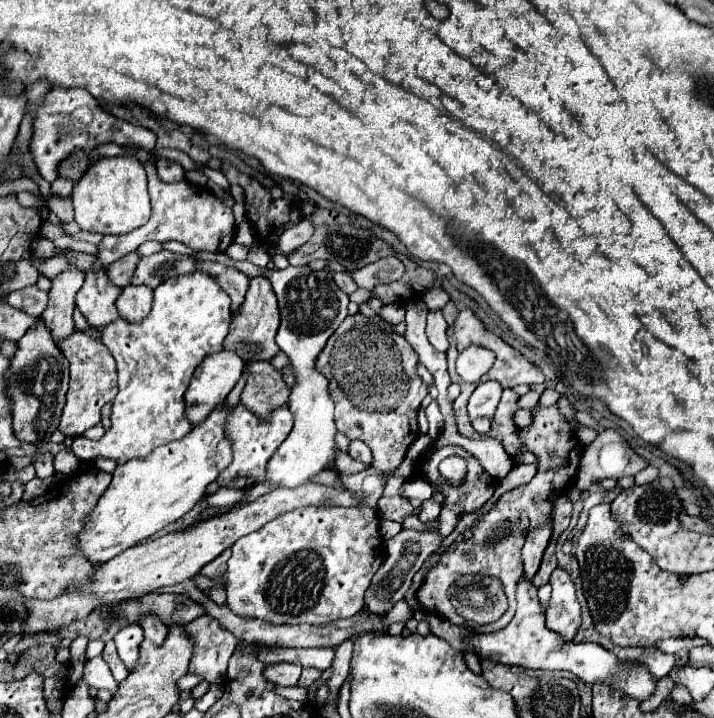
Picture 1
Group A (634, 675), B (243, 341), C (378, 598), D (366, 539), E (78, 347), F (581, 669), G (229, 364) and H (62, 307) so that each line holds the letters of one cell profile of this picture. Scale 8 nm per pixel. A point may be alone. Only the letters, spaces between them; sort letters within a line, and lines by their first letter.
A F
B
C
D
E
G
H

